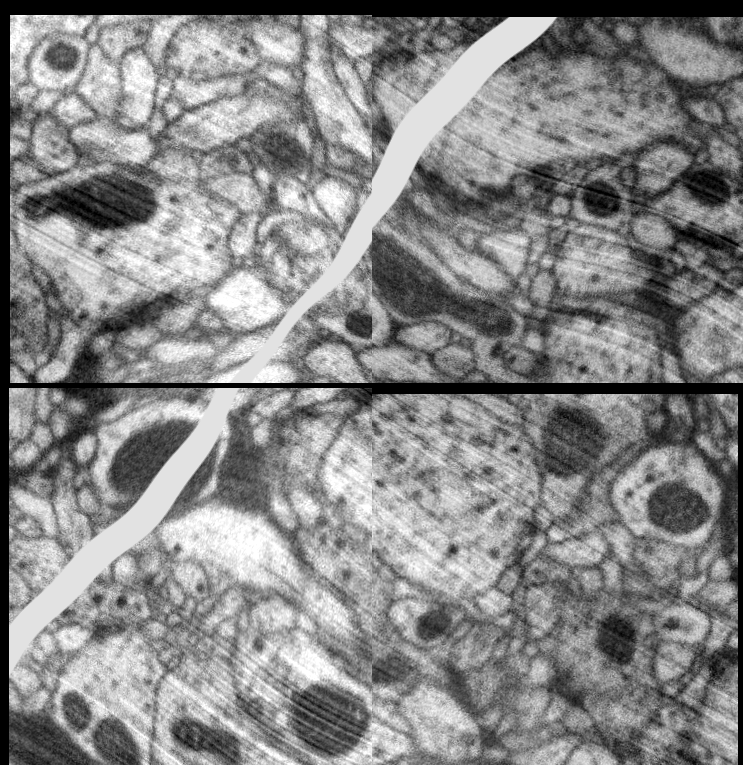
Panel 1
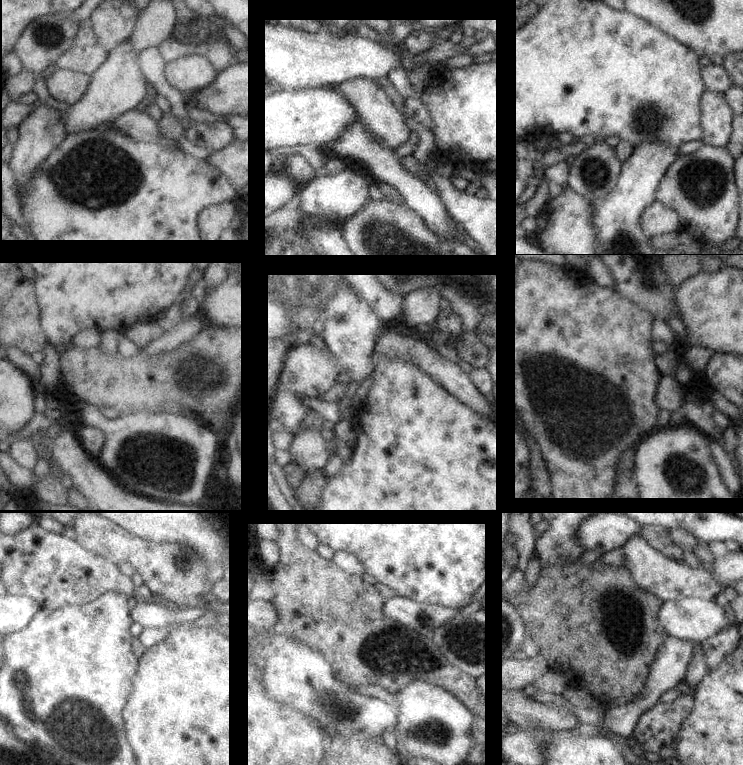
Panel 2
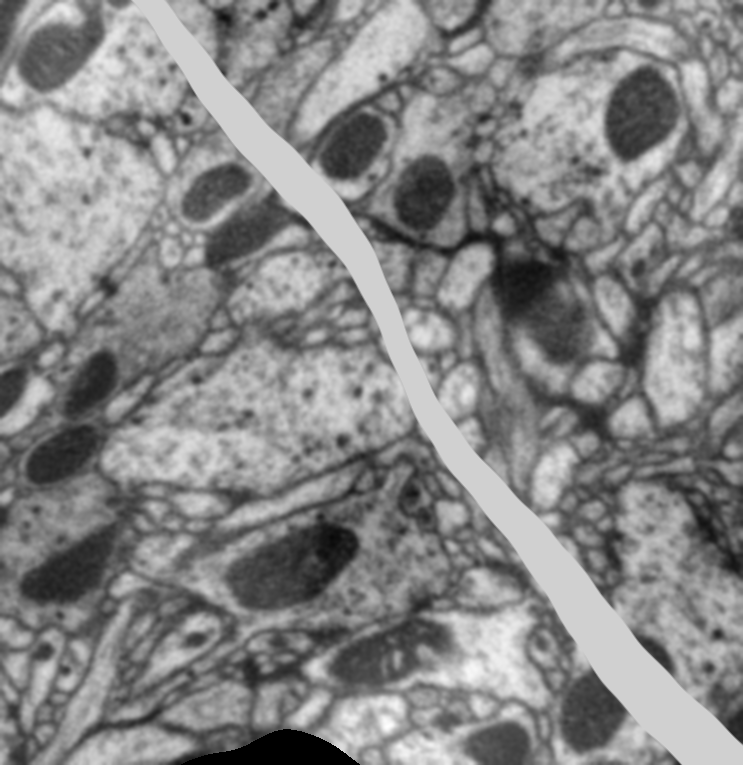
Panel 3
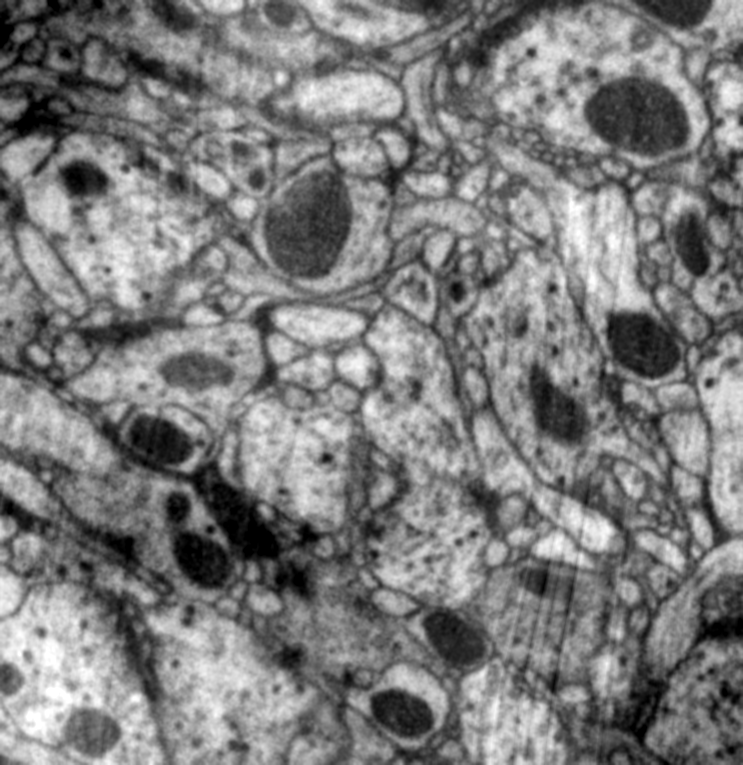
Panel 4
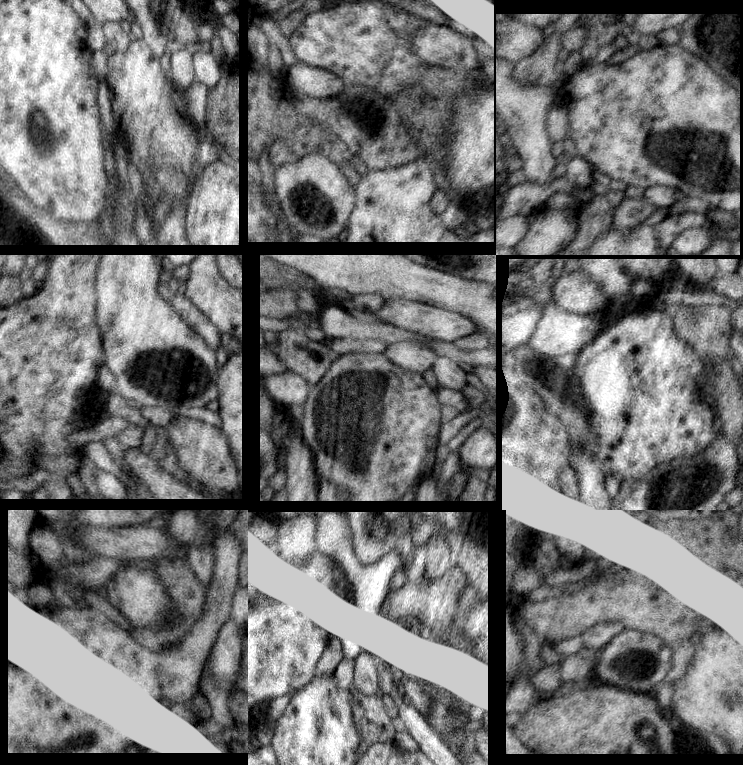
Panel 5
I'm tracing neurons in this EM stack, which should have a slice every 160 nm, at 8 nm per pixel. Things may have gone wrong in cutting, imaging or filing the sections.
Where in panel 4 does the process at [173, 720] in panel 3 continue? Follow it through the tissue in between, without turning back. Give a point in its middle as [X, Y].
[684, 432]

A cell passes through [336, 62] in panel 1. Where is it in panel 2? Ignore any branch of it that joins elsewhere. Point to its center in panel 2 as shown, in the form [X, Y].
[374, 108]

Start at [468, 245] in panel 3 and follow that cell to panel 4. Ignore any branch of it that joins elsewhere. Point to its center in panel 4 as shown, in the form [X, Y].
[318, 327]

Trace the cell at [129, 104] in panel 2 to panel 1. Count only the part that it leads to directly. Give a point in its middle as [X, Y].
[142, 79]

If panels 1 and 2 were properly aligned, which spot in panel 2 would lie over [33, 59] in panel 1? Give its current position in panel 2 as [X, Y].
[28, 24]

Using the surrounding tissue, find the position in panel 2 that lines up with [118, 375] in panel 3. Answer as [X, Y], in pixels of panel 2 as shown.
[376, 631]

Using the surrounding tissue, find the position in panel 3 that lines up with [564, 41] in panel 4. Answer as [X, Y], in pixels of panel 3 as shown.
[718, 619]

